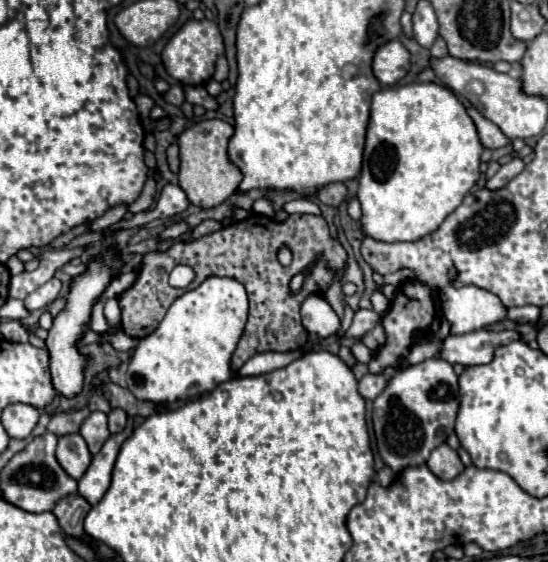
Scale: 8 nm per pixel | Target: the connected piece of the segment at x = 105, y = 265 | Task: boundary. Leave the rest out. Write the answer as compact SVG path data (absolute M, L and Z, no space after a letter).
M108 255L106 259L102 261L90 261L88 263L88 271L80 277L74 279L72 287L70 287L70 297L68 297L68 305L66 309L54 317L54 325L52 329L48 331L48 339L46 339L46 347L48 347L48 353L52 357L52 365L50 365L50 373L52 373L52 385L58 393L66 395L66 397L74 397L76 393L80 393L82 389L82 369L84 369L84 357L78 353L78 347L76 347L76 339L84 333L88 321L90 321L90 309L92 305L96 303L98 295L106 289L106 285L110 283L112 279L112 273L114 269L118 269L120 263L116 261L116 257Z

